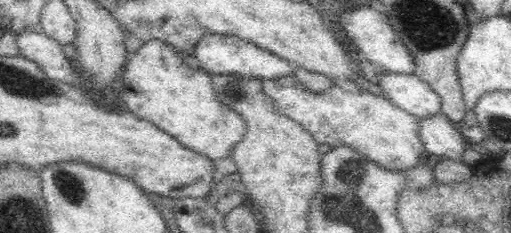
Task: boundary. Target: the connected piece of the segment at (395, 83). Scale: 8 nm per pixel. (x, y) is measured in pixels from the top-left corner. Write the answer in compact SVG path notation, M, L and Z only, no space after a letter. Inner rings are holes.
M383 72L381 82L377 86L381 96L395 102L399 108L415 114L417 118L439 116L441 110L441 96L431 90L421 78L415 74L393 74Z

